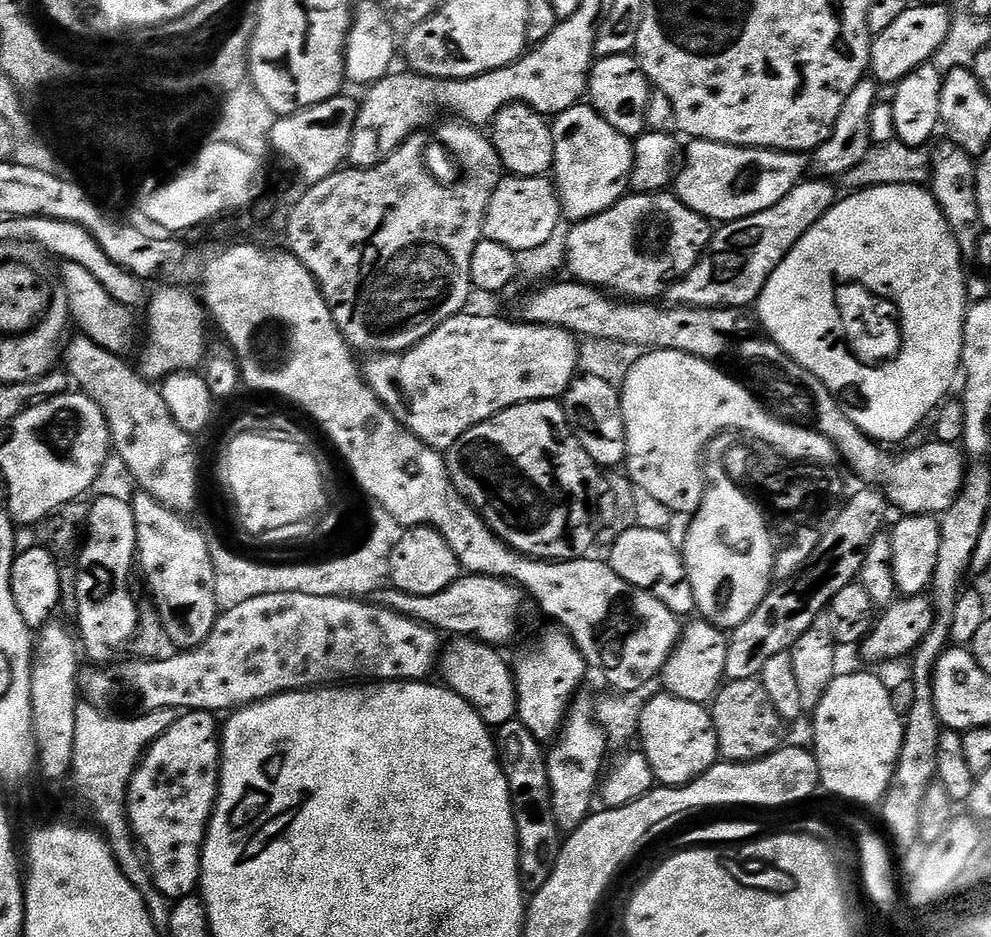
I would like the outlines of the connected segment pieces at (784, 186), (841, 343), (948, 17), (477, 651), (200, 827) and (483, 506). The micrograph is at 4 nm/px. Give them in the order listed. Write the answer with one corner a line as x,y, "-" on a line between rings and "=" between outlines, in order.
689,139
687,143
674,181
674,194
709,222
741,220
750,214
770,210
774,202
782,202
792,187
806,176
806,160
799,152
743,148
709,140
=
895,184
894,186
878,186
853,191
853,196
837,199
823,218
814,222
806,234
786,254
784,261
775,268
760,291
755,311
760,311
758,324
773,342
782,349
791,360
799,362
810,374
817,376
832,391
845,414
865,432
870,439
883,442
885,445
899,445
911,432
917,431
924,419
931,417
945,403
952,383
957,383
961,371
960,355
962,354
962,330
964,315
968,305
968,282
966,265
960,259
960,247
948,220
942,214
940,204
932,197
927,187
915,184
=
920,4
917,8
916,5
909,6
902,18
896,19
886,31
879,33
872,41
870,72
877,85
896,86
912,71
929,63
942,46
943,40
947,38
953,17
953,13
948,13
940,4
=
456,638
452,645
445,647
442,652
442,672
444,668
443,683
456,692
471,708
483,718
486,725
497,728
517,717
517,688
516,679
511,665
506,664
501,652
491,644
482,644
479,640
471,638
=
188,710
177,715
174,724
149,745
129,782
128,823
132,826
133,837
146,857
153,884
172,902
193,895
200,882
200,856
204,853
204,838
212,823
216,795
220,792
221,735
221,721
213,713
=
535,400
502,410
486,422
466,430
466,434
462,434
462,438
458,438
454,442
454,446
447,449
446,459
448,473
454,486
460,491
460,495
480,513
480,517
488,523
488,529
500,540
507,542
515,552
521,552
523,556
530,556
538,560
578,560
591,553
588,551
596,544
598,529
595,523
592,525
592,507
595,509
598,504
598,493
602,488
602,478
600,482
602,472
590,458
590,454
586,454
586,450
582,450
582,442
578,442
578,438
572,433
572,427
568,425
564,406
560,400

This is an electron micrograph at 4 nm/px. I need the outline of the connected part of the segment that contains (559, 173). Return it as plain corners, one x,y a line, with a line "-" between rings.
581,102
570,110
560,113
551,121
554,138
554,183
560,197
560,211
568,222
589,220
614,206
629,191
634,166
633,141
618,134
602,114
598,114
591,103

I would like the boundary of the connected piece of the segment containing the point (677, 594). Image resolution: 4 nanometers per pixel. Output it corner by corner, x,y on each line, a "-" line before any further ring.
633,526
613,542
606,560
623,580
630,582
630,586
638,586
654,594
654,598
658,598
658,602
665,604
675,616
688,618
696,612
694,590
688,581
681,549
677,541
675,544
668,536
669,533
662,529
648,530

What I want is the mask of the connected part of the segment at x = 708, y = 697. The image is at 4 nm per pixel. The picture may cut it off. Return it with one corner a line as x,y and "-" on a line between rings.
703,618
693,619
683,625
676,649
670,654
662,673
663,691
686,702
707,705
720,691
726,680
726,654
728,636
715,624

